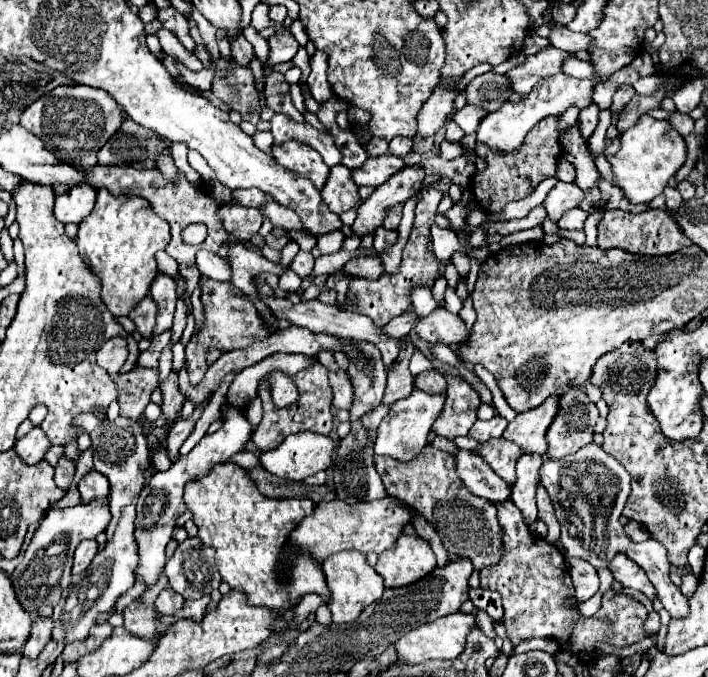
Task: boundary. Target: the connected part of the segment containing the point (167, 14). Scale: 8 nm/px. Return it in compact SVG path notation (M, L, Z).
M162 8L162 10L158 10L156 18L162 22L164 28L168 28L168 30L172 30L176 34L176 38L184 44L186 50L194 52L194 48L192 48L194 40L188 34L188 22L186 22L186 18L178 10L174 10L174 8Z

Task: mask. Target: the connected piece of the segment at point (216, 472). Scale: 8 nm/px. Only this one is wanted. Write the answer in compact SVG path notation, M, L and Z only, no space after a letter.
M222 462L216 464L202 480L190 482L186 486L184 500L188 504L188 510L194 514L192 520L198 526L198 538L206 546L216 550L216 566L222 580L228 582L232 590L244 592L252 606L266 606L276 612L294 610L298 606L298 600L306 594L318 594L326 600L326 604L330 604L330 590L326 586L324 570L318 560L314 560L314 556L306 552L288 552L290 532L302 522L304 516L310 516L314 512L314 502L310 498L266 498L258 492L258 488L250 482L240 466Z

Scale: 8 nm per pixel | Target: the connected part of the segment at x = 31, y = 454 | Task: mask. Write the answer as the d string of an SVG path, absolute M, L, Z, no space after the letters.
M32 428L26 436L22 436L16 446L14 446L14 452L26 462L26 464L38 464L46 450L50 448L50 440L46 438L44 430L42 428Z

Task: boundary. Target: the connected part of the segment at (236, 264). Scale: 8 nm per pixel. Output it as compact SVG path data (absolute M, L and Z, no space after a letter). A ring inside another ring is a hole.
M290 240L282 248L282 260L278 264L272 264L261 255L248 252L251 250L243 244L243 242L237 242L230 245L227 261L232 267L231 283L248 295L263 319L271 318L273 317L272 311L257 297L257 287L251 285L251 279L260 272L272 272L278 276L284 274L286 268L294 260L294 254L298 254L300 246L294 240Z

